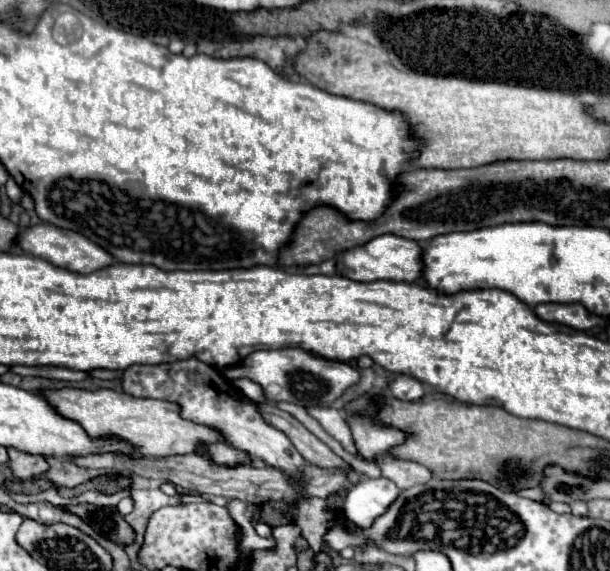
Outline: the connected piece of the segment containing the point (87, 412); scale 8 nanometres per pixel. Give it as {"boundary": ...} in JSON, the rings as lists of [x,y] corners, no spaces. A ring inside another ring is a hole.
{"boundary":[[[61,388],[61,390],[41,390],[39,392],[57,414],[79,422],[89,438],[115,436],[129,442],[133,450],[141,456],[173,456],[173,454],[193,454],[207,442],[223,442],[221,434],[213,428],[199,426],[195,422],[183,420],[179,416],[179,406],[163,400],[143,400],[133,398],[125,392],[115,390],[81,390],[81,388]]]}

